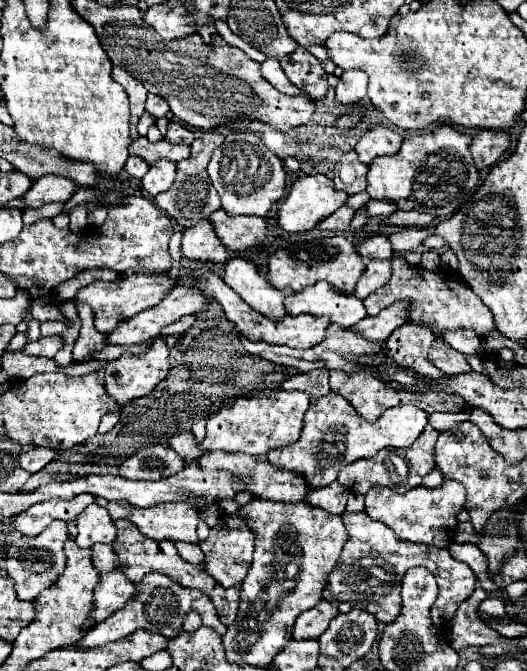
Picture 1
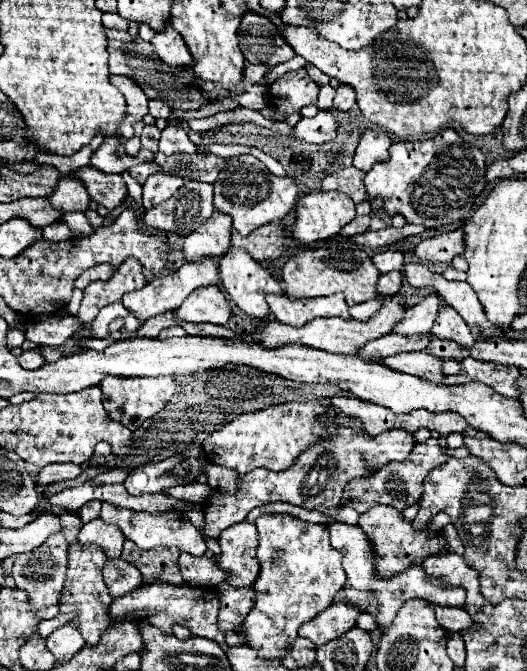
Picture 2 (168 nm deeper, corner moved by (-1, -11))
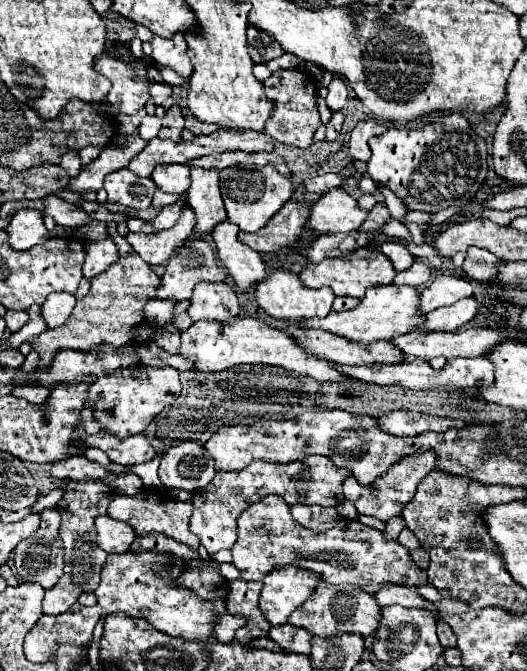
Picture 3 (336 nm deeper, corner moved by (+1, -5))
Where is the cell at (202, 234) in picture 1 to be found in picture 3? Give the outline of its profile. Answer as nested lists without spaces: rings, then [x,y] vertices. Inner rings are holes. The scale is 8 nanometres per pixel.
[[[191,166],[191,186],[187,190],[187,202],[197,216],[195,232],[207,238],[207,234],[211,234],[211,230],[227,218],[219,190],[219,172]]]

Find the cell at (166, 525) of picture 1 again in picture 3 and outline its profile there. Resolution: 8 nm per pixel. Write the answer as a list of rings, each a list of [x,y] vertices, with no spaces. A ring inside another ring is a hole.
[[[117,494],[111,504],[109,504],[109,516],[115,520],[123,520],[129,522],[135,528],[135,534],[147,534],[147,532],[163,532],[167,536],[171,536],[173,540],[187,544],[191,548],[199,548],[199,538],[189,532],[189,518],[191,518],[191,502],[179,502],[173,496],[169,498],[167,494],[155,496],[155,494],[147,494],[147,496],[127,496],[127,494]]]

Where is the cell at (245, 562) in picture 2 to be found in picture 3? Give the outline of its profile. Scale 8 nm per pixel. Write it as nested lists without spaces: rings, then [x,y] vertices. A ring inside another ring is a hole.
[[[265,496],[249,506],[237,520],[237,532],[239,540],[231,552],[233,564],[243,580],[263,580],[271,570],[289,564],[311,570],[329,584],[355,584],[361,588],[373,588],[387,582],[405,586],[427,584],[427,572],[415,566],[407,548],[397,540],[387,542],[383,532],[355,520],[339,520],[327,532],[307,530],[293,522],[287,502],[279,496]]]

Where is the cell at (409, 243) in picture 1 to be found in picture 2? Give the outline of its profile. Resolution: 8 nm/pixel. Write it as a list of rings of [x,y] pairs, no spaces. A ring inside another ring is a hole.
[[[463,230],[427,238],[415,246],[415,256],[423,262],[445,264],[445,262],[451,262],[451,258],[461,252],[463,252]]]

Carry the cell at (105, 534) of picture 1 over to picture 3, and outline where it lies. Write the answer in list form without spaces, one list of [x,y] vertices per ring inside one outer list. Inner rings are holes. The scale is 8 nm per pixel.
[[[99,516],[95,520],[97,526],[97,544],[107,554],[123,554],[129,550],[131,542],[135,540],[135,530],[127,522],[113,520],[111,516]]]

